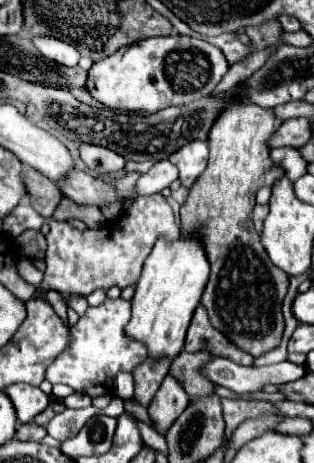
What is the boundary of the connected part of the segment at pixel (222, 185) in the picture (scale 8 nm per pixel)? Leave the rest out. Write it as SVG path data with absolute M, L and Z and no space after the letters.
M231 101L209 131L209 165L181 205L181 237L197 235L211 265L201 305L207 309L211 325L253 357L273 351L281 343L285 329L281 303L289 279L261 249L259 233L251 221L257 191L275 185L283 177L281 167L269 161L267 149L267 139L279 125L281 121L273 117L273 111Z

